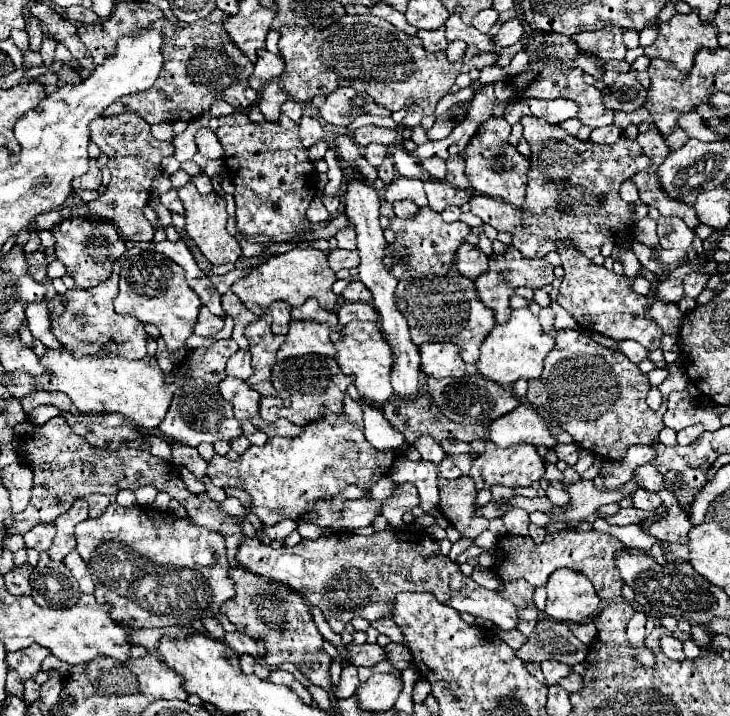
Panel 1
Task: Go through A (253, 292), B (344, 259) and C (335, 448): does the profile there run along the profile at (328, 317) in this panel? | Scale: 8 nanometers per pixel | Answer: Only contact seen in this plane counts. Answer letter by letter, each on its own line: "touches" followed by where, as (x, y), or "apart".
A: touches (318, 304)
B: apart
C: apart

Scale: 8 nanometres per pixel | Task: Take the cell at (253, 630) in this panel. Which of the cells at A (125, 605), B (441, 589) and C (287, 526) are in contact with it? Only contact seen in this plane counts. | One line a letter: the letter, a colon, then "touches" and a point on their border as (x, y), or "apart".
A: touches (234, 589)
B: touches (271, 580)
C: apart

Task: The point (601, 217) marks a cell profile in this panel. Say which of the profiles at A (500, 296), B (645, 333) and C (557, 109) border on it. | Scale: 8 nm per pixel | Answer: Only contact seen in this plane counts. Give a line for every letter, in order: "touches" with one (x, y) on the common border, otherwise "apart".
A: touches (526, 256)
B: touches (574, 248)
C: touches (539, 118)

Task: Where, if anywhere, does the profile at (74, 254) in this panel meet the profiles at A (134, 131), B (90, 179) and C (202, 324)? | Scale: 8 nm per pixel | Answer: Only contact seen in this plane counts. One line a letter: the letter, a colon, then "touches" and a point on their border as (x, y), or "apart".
A: touches (112, 224)
B: apart
C: apart

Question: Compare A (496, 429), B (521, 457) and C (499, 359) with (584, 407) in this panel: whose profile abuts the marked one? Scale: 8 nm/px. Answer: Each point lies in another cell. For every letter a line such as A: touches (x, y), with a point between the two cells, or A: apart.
A: touches (540, 412)
B: apart
C: touches (543, 362)

